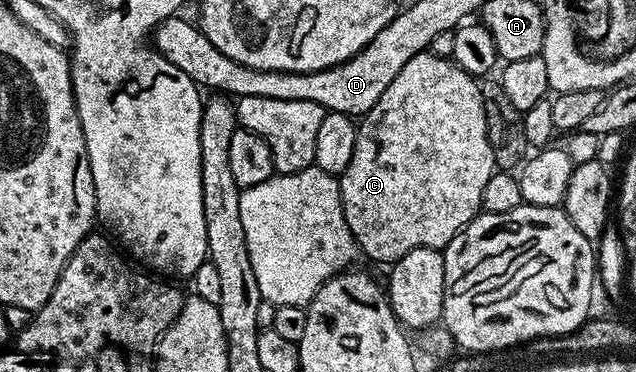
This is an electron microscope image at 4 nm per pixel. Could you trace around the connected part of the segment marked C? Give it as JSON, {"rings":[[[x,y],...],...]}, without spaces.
{"rings":[[[424,51],[413,55],[413,59],[409,59],[409,63],[405,63],[405,67],[401,67],[401,71],[397,71],[397,79],[393,79],[393,83],[389,83],[389,87],[385,87],[385,95],[381,95],[381,99],[377,99],[374,107],[368,113],[363,114],[355,131],[353,159],[339,177],[339,190],[343,200],[345,223],[349,223],[349,231],[364,258],[367,256],[372,257],[375,261],[394,263],[400,261],[405,255],[409,255],[409,251],[414,249],[442,250],[474,217],[479,216],[483,207],[481,195],[485,192],[485,183],[489,183],[489,175],[497,172],[487,134],[485,107],[479,86],[480,82],[472,74],[456,65],[452,58],[438,57],[435,53]]]}

